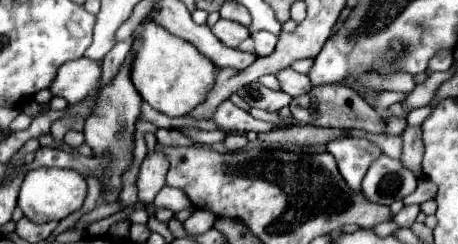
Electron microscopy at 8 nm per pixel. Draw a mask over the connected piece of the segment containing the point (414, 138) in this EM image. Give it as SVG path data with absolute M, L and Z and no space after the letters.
M408 126L402 132L402 156L400 156L400 162L404 164L404 168L412 170L414 176L418 176L418 172L422 168L422 154L424 154L422 130L420 130L420 126L416 126L416 128Z

